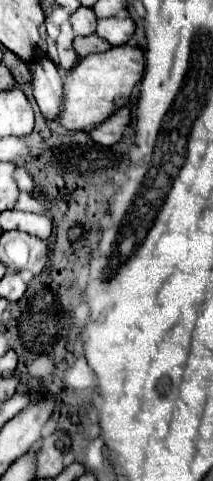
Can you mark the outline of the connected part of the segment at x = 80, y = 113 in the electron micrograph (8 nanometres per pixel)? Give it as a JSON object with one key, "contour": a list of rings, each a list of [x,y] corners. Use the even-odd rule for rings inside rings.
{"contour":[[[131,44],[113,46],[107,52],[91,54],[79,58],[77,64],[69,70],[61,110],[55,122],[67,130],[91,130],[93,124],[103,122],[111,116],[119,106],[123,106],[133,86],[143,78],[143,52],[133,48]]]}

